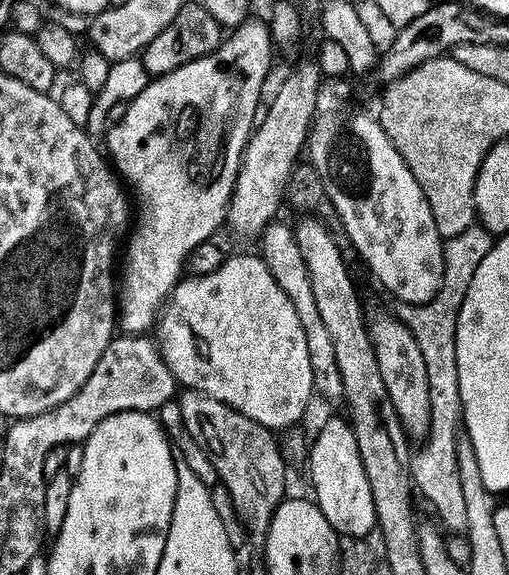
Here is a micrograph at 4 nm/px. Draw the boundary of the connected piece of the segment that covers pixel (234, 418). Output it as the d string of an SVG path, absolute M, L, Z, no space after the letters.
M182 389L176 401L181 409L183 420L187 424L187 432L191 432L195 444L199 444L199 448L203 448L203 452L207 452L211 464L215 464L217 481L227 488L227 492L231 496L231 504L235 508L237 519L241 521L241 526L246 532L248 545L260 547L264 543L265 534L269 531L278 504L285 498L287 460L278 439L275 440L274 433L266 429L265 426L243 416L235 408L231 408L211 396L200 394L198 390Z

